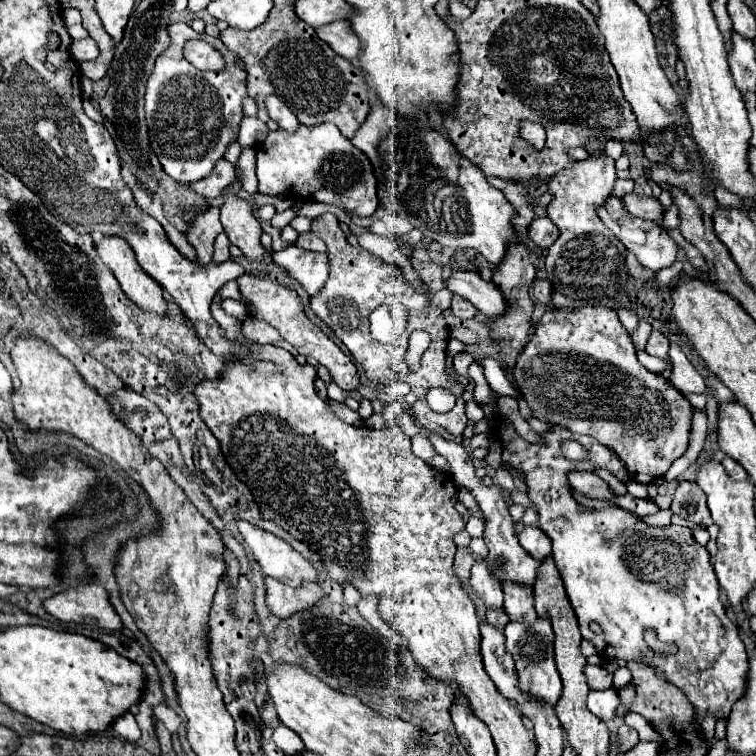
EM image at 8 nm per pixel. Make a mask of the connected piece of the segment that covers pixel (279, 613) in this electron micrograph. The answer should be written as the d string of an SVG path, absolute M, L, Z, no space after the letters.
M264 577L264 585L266 585L266 605L280 619L288 617L290 613L302 611L322 599L322 589L316 583L290 587L272 577Z

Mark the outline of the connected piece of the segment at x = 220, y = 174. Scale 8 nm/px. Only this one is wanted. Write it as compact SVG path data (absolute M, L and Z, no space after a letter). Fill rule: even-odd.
M222 159L218 163L218 169L214 169L214 173L210 177L198 181L198 185L190 185L190 189L210 201L210 199L216 199L218 195L222 195L222 191L230 185L230 181L234 181L234 165L230 165L226 159Z

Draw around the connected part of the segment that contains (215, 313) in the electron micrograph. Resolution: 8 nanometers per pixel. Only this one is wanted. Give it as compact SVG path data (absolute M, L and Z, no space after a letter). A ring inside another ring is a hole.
M214 297L214 303L212 303L212 317L218 321L218 325L224 329L224 333L230 341L236 341L240 337L240 323L234 321L232 317L228 317L226 313L222 313L218 297Z

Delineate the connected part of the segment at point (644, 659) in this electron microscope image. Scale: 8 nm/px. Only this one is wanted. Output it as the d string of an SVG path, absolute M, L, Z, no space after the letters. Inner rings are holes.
M502 417L496 423L498 423L496 435L502 445L504 469L516 471L524 477L524 483L528 487L528 499L534 503L534 507L538 511L536 527L542 529L552 541L552 557L562 575L570 603L576 611L582 637L588 639L592 645L596 645L598 653L606 659L636 661L636 663L644 663L650 669L662 673L694 705L694 709L696 709L694 729L698 731L698 737L704 737L704 729L702 729L704 717L712 715L716 721L728 719L732 705L746 695L748 669L750 669L748 653L738 635L738 627L730 621L726 607L720 601L720 585L718 585L718 579L716 579L716 573L710 563L710 555L708 555L706 547L702 547L700 543L694 541L692 531L688 527L676 527L676 525L652 527L622 507L608 505L608 507L596 511L596 509L576 503L576 499L572 495L572 487L568 485L570 471L594 473L594 469L600 467L600 469L610 471L616 479L624 481L624 483L630 479L622 459L614 457L612 449L600 445L590 435L576 435L570 429L564 429L562 425L552 425L546 433L540 435L544 439L544 443L528 443L518 437L514 425L508 419ZM562 439L574 439L574 441L582 443L590 453L592 465L566 461L560 451ZM592 621L596 621L602 627L602 633L596 635L590 629ZM646 629L652 629L660 641L676 645L678 647L676 655L654 653L644 641Z

